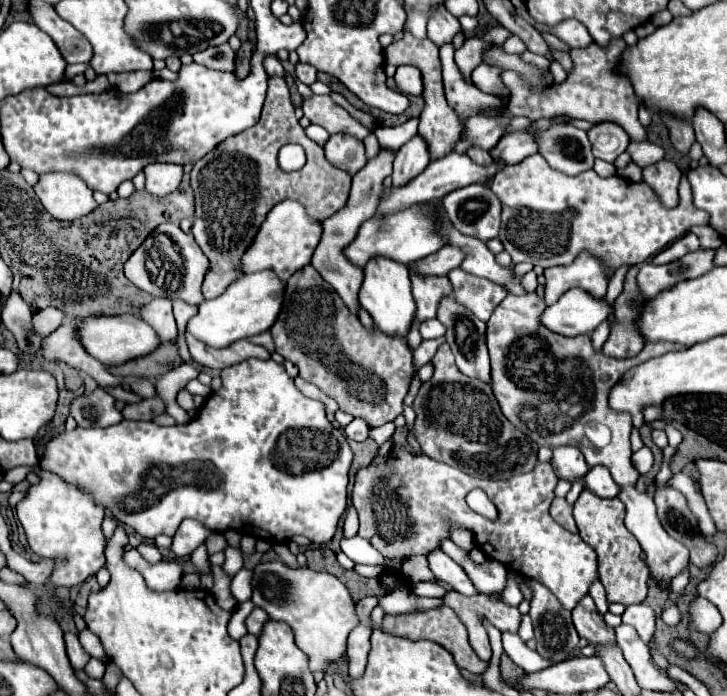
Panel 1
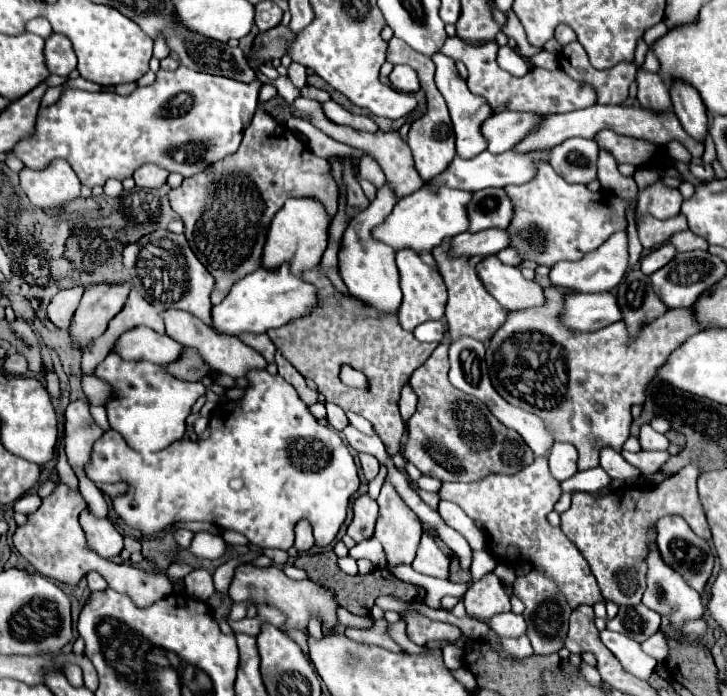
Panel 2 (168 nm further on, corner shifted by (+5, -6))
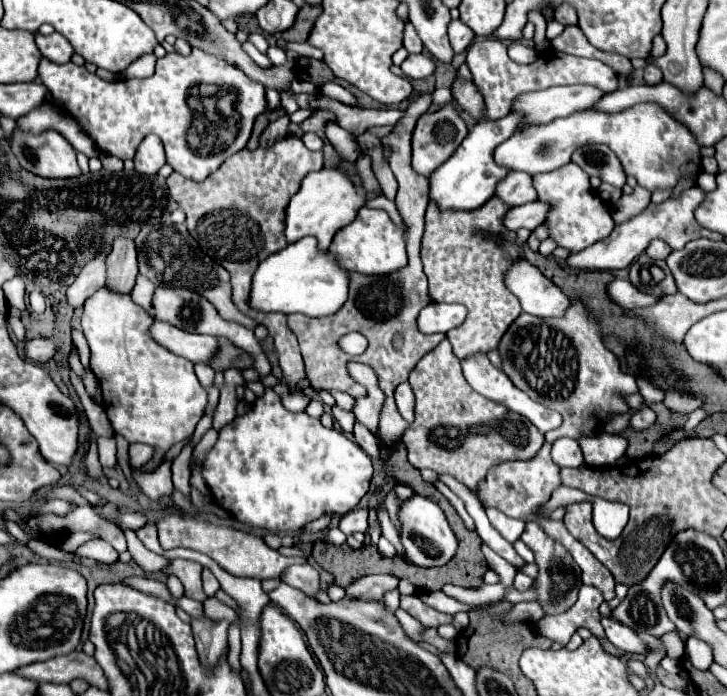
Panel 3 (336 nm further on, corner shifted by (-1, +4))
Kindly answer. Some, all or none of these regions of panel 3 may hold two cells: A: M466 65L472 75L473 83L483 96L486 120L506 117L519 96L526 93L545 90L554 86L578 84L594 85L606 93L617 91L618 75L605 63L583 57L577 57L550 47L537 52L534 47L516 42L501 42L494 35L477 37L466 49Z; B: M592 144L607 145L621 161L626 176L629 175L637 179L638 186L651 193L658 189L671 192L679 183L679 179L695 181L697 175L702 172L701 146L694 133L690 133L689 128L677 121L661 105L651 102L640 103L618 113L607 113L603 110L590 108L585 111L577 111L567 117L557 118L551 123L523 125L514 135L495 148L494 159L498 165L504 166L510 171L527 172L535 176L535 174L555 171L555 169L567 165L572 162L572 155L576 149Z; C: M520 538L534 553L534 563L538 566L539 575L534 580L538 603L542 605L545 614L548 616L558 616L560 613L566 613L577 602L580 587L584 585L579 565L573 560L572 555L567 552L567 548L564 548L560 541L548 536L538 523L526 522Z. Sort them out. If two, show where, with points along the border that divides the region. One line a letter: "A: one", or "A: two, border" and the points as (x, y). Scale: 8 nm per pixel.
A: two, border (507, 43), (508, 56), (518, 64), (533, 62), (540, 52)
B: one
C: one

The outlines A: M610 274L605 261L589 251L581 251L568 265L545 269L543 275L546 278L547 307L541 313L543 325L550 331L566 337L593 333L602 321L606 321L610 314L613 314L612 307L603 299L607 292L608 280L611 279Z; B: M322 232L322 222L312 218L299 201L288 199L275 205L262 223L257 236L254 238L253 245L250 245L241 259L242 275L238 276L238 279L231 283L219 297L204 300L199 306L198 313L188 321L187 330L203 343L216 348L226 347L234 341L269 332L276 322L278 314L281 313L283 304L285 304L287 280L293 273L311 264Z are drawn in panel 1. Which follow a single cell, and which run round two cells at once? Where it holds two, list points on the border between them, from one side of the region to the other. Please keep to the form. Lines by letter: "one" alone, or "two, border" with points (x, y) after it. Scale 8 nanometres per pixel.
A: two, border (602, 298), (580, 286), (573, 286), (547, 306)
B: two, border (242, 275), (246, 272), (268, 269), (286, 281)

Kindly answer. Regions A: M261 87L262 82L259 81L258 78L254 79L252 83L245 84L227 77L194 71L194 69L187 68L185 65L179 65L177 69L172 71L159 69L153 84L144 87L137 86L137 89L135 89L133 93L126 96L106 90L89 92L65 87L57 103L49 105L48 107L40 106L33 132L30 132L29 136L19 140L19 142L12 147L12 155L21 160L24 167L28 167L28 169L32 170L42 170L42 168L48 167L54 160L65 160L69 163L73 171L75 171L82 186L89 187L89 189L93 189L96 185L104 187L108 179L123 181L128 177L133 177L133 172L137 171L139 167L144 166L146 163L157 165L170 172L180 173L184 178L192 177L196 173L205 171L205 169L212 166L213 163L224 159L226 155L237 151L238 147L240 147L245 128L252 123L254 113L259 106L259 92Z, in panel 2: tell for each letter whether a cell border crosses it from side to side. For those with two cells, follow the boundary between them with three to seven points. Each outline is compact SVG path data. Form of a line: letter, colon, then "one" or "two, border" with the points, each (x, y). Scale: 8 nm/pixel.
A: one

